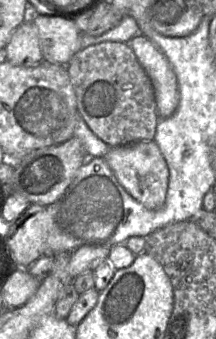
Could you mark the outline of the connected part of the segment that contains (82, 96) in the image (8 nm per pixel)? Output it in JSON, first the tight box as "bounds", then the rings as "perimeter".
{"bounds":[66,41,158,147],"perimeter":[[[105,41],[102,43],[90,45],[84,49],[78,51],[70,60],[70,62],[66,65],[67,72],[70,76],[71,83],[73,85],[76,99],[77,99],[77,110],[79,115],[83,118],[87,126],[92,130],[92,132],[100,138],[103,142],[105,142],[110,147],[126,145],[139,141],[151,141],[154,140],[154,136],[156,133],[156,127],[158,122],[158,114],[156,110],[156,102],[155,102],[155,94],[152,82],[147,75],[144,68],[139,63],[136,58],[133,50],[129,46],[128,43],[125,42],[113,42],[113,41]]]}

